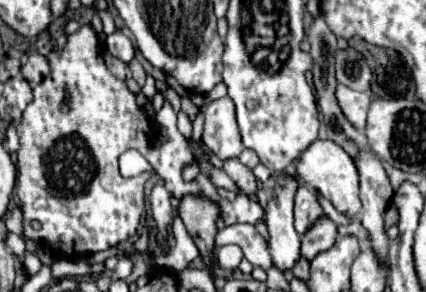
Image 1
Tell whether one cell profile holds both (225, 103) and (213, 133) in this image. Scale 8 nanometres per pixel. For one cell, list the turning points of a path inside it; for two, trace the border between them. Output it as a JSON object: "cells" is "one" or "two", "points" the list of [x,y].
{"cells":"one","points":[[216,119]]}

